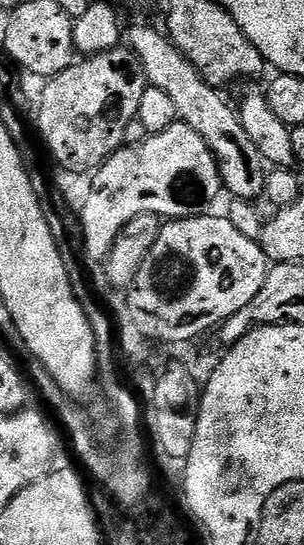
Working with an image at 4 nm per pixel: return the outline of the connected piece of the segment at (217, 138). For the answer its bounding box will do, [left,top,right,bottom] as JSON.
[124,23,268,200]

